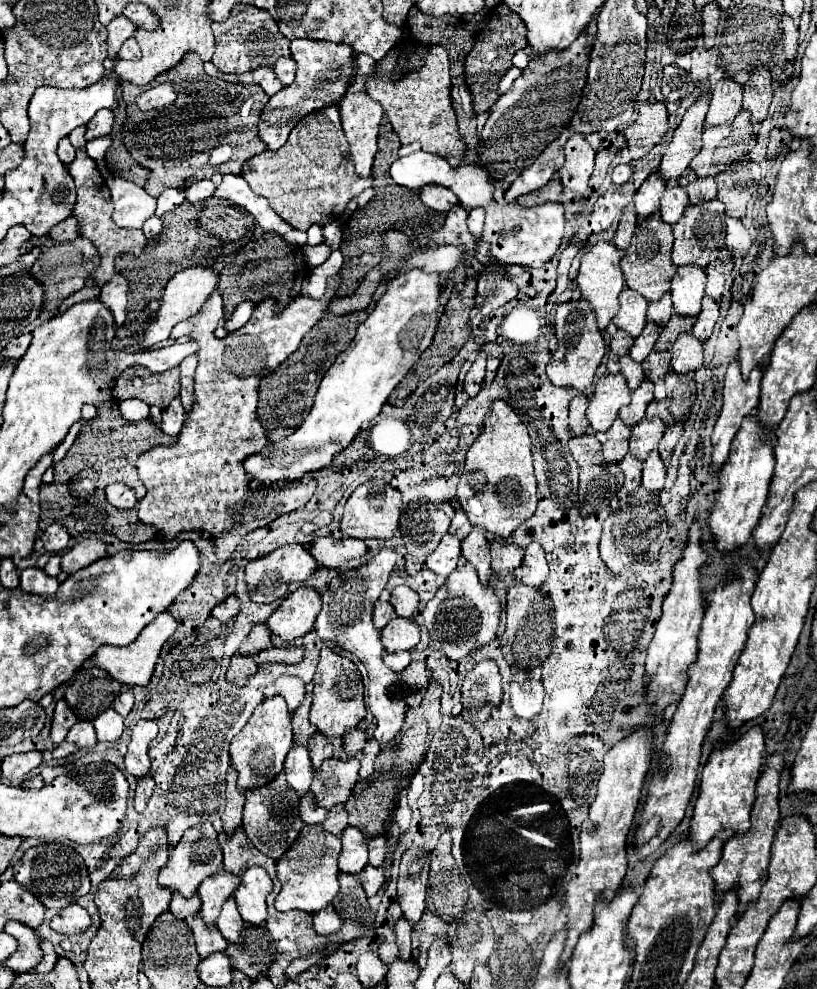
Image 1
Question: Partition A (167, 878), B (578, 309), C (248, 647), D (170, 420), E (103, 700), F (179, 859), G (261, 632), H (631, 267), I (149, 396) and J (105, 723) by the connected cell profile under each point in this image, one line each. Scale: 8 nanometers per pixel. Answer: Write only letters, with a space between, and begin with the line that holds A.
A F
B
C G
D
E
H
I
J

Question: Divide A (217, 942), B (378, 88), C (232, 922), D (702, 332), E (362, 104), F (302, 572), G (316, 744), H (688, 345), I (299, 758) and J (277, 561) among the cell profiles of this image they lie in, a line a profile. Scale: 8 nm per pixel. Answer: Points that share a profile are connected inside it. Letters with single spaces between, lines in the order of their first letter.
A
B
C
D
E
F J
G
H
I

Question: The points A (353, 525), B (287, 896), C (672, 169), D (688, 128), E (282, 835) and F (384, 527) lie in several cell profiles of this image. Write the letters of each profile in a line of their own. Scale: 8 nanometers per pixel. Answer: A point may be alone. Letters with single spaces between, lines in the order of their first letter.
A F
B
C D
E

